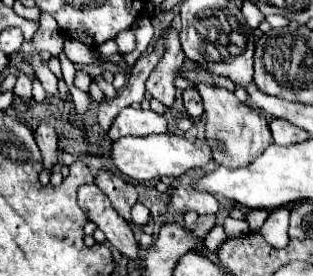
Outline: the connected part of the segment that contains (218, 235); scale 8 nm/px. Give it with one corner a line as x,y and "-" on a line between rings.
216,225
214,229
210,229
210,233
204,237
204,245
208,251
216,251
222,243
226,241
226,233
224,233
224,225

